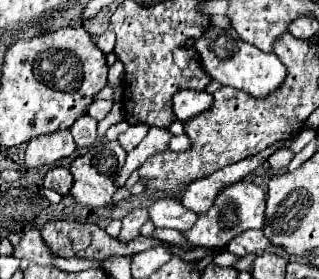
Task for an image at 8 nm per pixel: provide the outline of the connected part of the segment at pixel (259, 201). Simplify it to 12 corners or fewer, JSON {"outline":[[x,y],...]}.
{"outline":[[240,180],[182,232],[192,248],[224,248],[262,228],[264,190]]}

